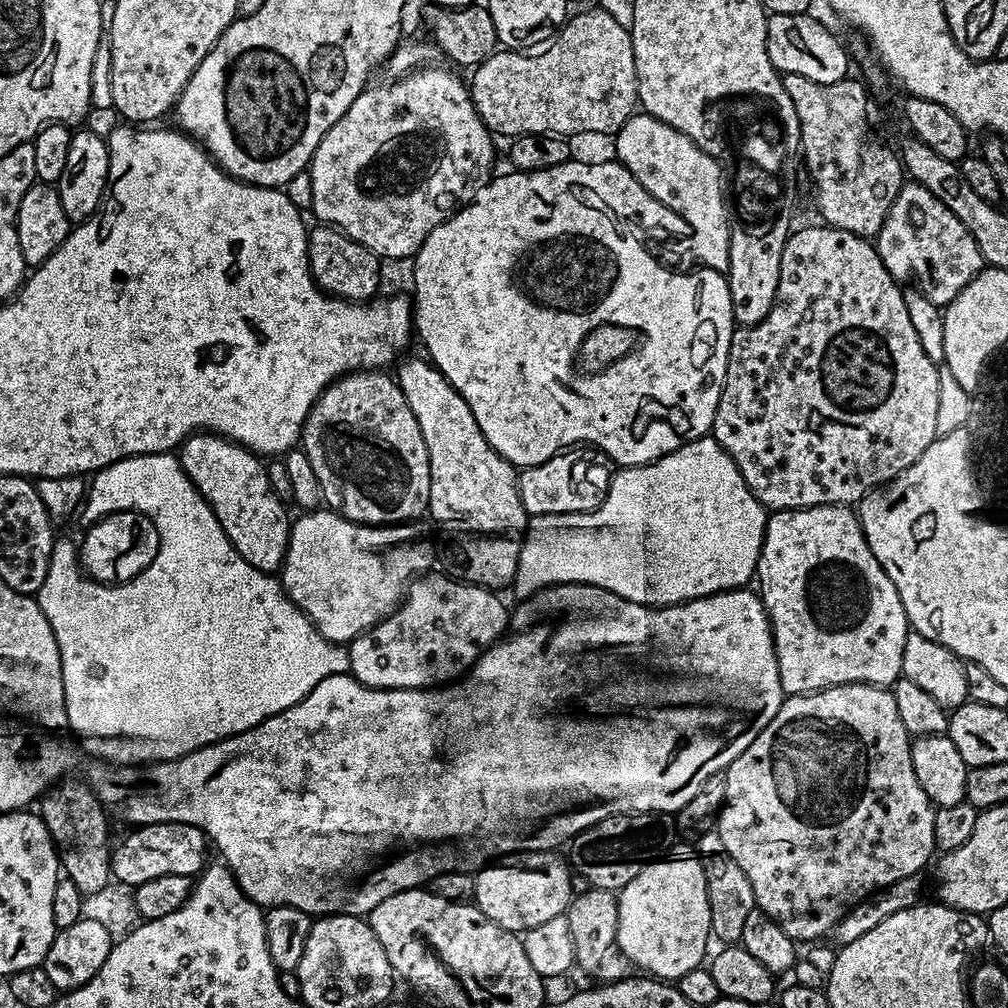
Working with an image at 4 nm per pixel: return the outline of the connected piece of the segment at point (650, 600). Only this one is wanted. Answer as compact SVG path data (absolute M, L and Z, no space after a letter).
M711 434L684 444L678 450L666 455L651 464L638 464L621 467L608 483L608 493L600 506L592 512L571 512L570 514L542 514L533 516L528 521L528 531L520 542L518 570L512 579L511 587L516 588L517 597L527 598L550 584L593 584L610 590L635 604L646 604L649 608L664 608L667 604L685 604L688 600L709 596L715 592L725 592L731 588L743 588L748 579L757 575L756 564L760 561L760 551L764 545L764 527L768 524L769 513L763 504L754 498L746 486L734 458L722 450L722 446Z

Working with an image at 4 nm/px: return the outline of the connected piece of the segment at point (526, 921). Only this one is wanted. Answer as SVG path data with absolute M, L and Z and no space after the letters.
M552 850L518 852L485 863L475 873L476 907L486 914L486 918L490 918L490 922L498 922L498 926L517 934L529 932L534 926L542 926L542 922L550 922L550 918L565 915L574 895L574 876L569 861L563 855L556 855L560 854Z

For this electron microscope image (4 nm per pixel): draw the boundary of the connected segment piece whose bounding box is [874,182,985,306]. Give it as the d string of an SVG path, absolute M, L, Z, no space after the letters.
M915 182L905 183L900 189L874 243L876 253L893 278L904 282L912 275L919 292L941 306L948 305L985 267L982 254L966 226L962 226L930 190Z

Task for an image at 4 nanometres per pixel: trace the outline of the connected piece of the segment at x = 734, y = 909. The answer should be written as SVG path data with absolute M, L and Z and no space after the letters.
M715 830L695 837L695 855L700 857L700 865L706 874L706 898L710 898L710 926L712 936L720 939L724 946L739 945L742 938L742 930L746 926L746 918L751 912L757 911L754 890L750 890L750 882L746 874L734 858L726 850L722 838Z

